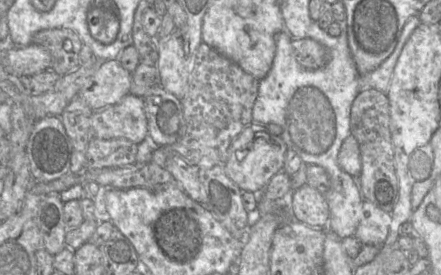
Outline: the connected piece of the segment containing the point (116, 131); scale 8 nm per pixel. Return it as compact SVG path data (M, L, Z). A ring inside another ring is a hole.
M128 94L117 104L94 111L91 133L101 139L124 138L141 143L148 136L143 97Z

